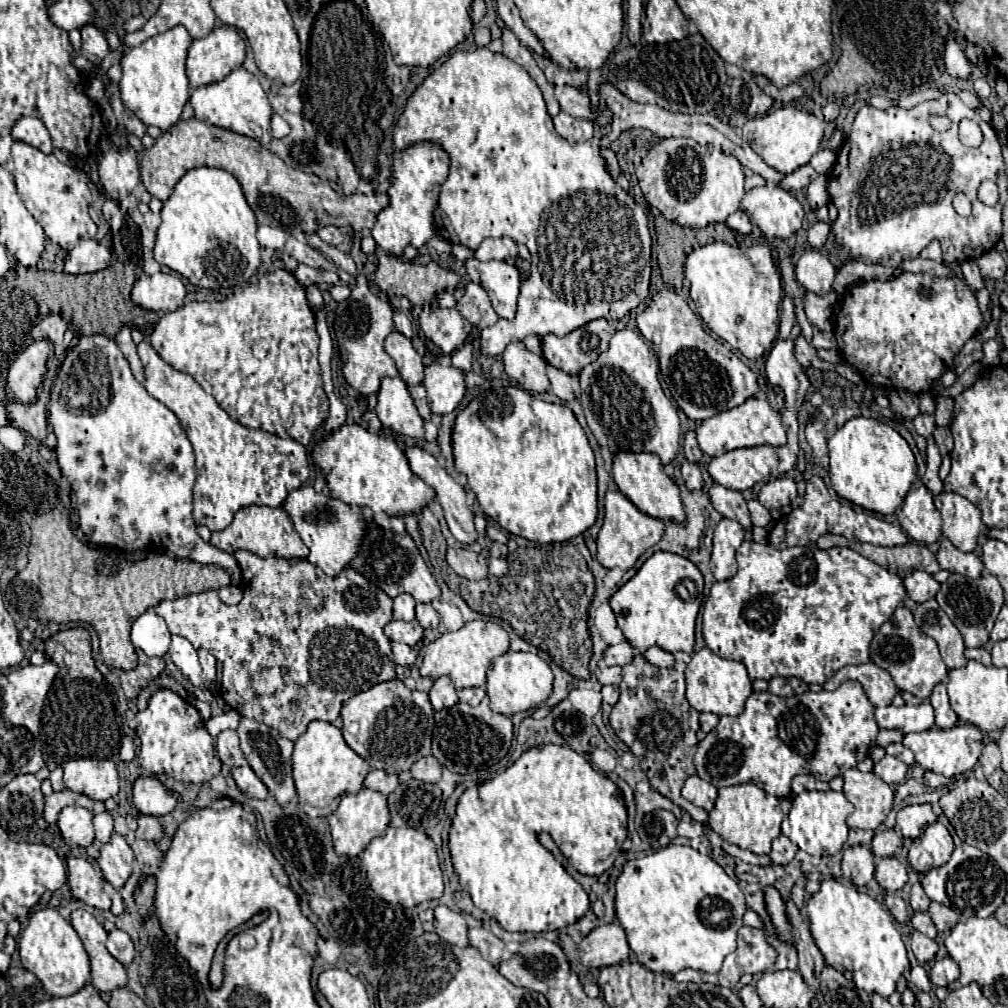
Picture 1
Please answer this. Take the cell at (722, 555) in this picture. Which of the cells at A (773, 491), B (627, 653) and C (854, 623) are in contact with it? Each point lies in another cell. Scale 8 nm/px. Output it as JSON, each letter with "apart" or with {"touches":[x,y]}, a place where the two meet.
{"A":"apart","B":"apart","C":{"touches":[737,563]}}

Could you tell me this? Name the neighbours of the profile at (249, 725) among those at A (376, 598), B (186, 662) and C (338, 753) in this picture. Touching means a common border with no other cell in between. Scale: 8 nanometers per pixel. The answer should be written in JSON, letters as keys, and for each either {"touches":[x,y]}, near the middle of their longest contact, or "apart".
{"A":{"touches":[268,725]},"B":"apart","C":{"touches":[291,768]}}

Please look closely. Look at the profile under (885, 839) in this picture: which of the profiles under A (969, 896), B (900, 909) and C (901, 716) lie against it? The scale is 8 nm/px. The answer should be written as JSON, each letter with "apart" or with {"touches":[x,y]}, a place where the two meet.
{"A":"apart","B":"apart","C":"apart"}

